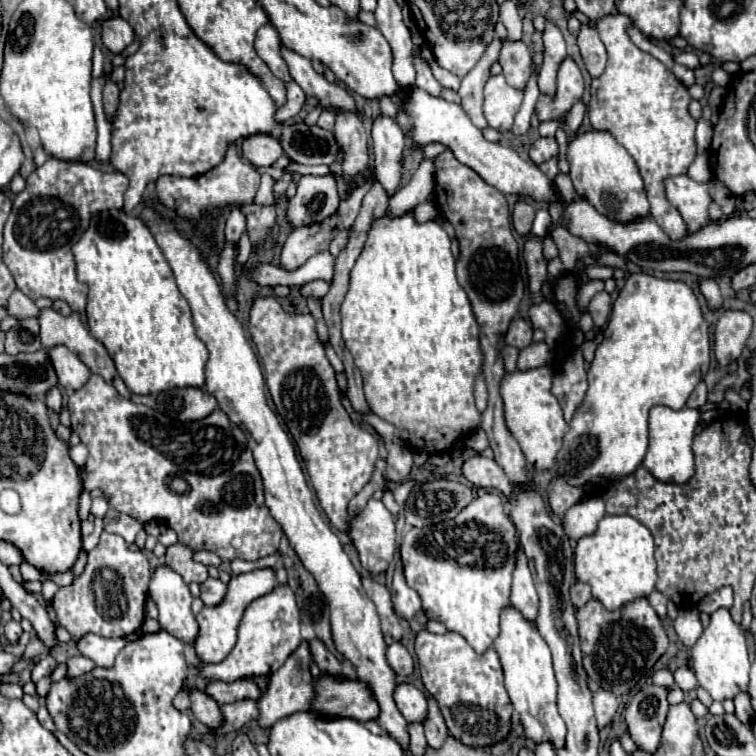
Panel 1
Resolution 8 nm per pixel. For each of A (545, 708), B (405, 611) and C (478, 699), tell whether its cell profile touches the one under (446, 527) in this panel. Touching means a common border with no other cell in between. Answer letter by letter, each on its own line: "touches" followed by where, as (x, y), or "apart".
A: touches (499, 624)
B: touches (409, 585)
C: touches (469, 643)

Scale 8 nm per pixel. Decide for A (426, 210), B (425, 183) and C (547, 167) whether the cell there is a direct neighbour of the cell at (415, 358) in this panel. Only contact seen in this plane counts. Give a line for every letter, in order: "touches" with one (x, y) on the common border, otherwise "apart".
A: touches (422, 222)
B: touches (398, 216)
C: apart

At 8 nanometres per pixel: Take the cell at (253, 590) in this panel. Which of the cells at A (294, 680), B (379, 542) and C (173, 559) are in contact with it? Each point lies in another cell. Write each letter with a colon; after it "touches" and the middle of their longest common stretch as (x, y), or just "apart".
A: apart
B: apart
C: apart

